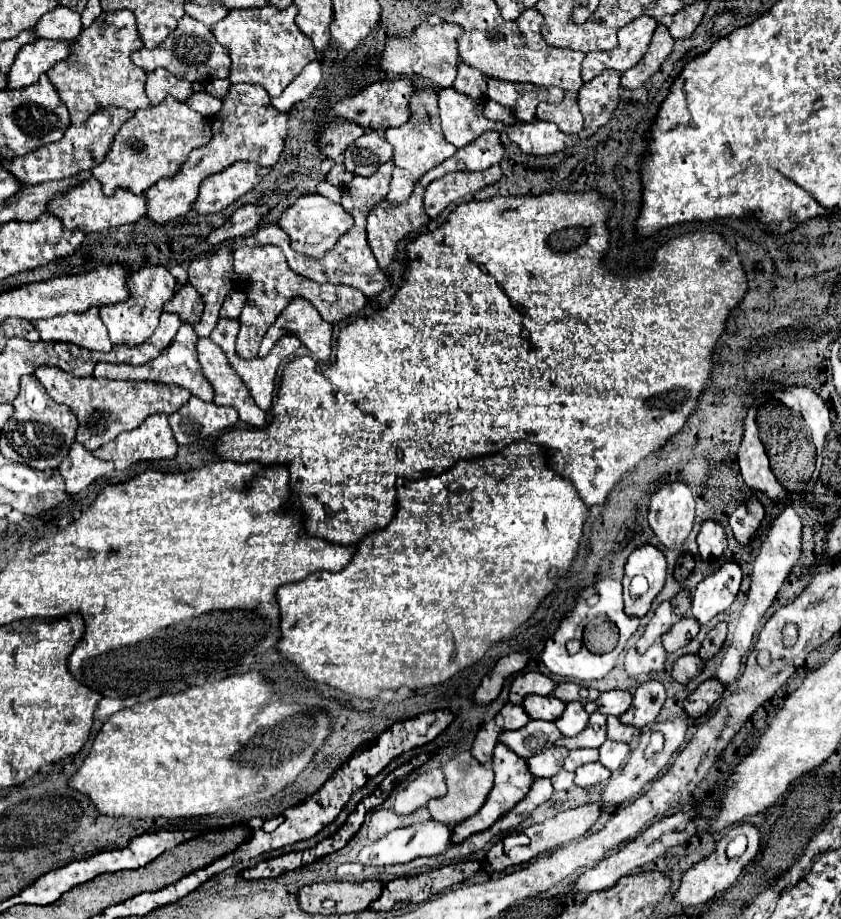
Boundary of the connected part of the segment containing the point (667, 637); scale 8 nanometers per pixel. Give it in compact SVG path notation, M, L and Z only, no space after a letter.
M682 617L674 629L670 629L668 633L664 633L662 637L662 645L668 653L676 651L678 647L684 647L688 641L692 641L696 635L698 635L698 621L692 621L692 617Z

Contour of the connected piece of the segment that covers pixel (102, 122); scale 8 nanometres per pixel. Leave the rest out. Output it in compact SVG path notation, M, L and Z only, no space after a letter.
M108 107L96 115L92 115L86 123L82 125L70 125L64 133L64 137L58 143L48 143L32 153L26 153L22 157L16 157L10 163L2 163L14 177L18 177L22 183L26 185L36 185L36 183L44 183L44 181L56 181L56 179L64 179L70 175L76 175L80 171L92 169L96 167L108 153L108 147L112 143L112 139L116 137L116 133L120 131L120 127L130 119L132 115L126 109L120 107Z

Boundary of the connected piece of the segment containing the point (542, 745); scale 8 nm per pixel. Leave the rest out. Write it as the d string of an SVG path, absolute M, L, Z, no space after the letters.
M528 721L522 729L516 731L504 731L498 735L498 741L504 743L508 749L512 749L518 757L528 759L534 753L540 753L554 745L554 741L562 733L556 729L554 723L548 721Z

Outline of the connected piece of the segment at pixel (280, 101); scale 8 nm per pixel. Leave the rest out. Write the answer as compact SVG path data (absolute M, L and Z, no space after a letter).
M318 61L308 63L308 65L304 67L304 71L288 85L288 89L286 89L280 97L272 99L272 105L274 105L276 109L280 109L280 111L286 111L290 105L294 105L294 103L306 99L306 97L318 87L320 79L322 79L320 63L318 63Z

